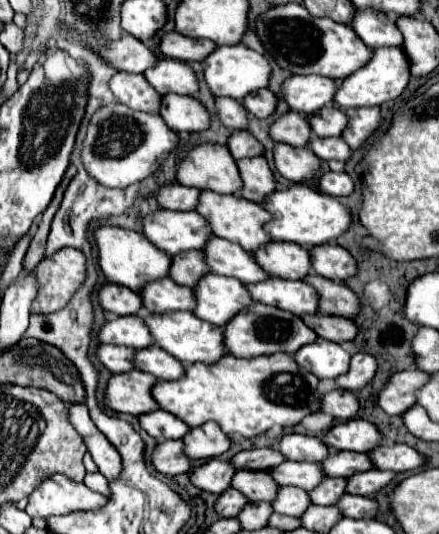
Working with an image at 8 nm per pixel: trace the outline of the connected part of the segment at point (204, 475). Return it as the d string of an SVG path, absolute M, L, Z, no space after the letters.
M214 458L200 468L194 468L192 484L198 486L200 490L206 490L212 494L222 494L226 488L230 488L230 480L232 480L234 472L236 472L236 468L230 462Z

